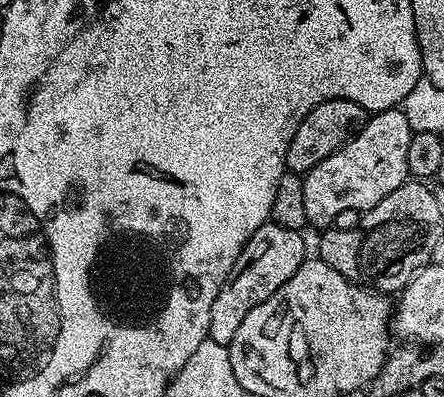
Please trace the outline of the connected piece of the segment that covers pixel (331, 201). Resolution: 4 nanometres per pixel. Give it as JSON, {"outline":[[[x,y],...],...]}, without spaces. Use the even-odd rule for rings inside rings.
{"outline":[[[401,109],[371,114],[339,151],[306,172],[302,184],[307,224],[311,228],[326,229],[345,211],[365,213],[384,201],[384,197],[388,197],[388,193],[395,191],[401,183],[407,182],[411,134],[408,117],[404,117]]]}

